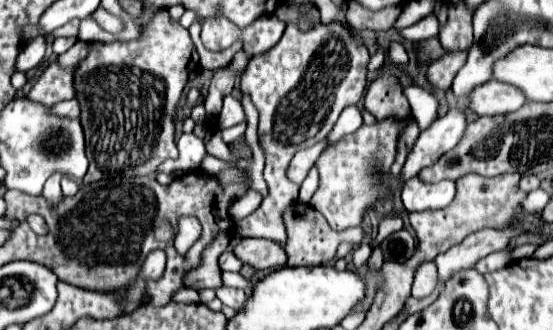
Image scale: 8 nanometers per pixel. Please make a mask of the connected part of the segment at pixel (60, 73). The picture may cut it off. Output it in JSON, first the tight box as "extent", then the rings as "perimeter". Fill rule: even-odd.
{"extent":[28,62,74,106],"perimeter":[[[52,62],[44,74],[40,76],[40,80],[36,82],[36,86],[28,92],[28,98],[32,102],[44,104],[44,106],[52,106],[60,100],[70,100],[74,98],[74,86],[72,86],[72,70],[74,68],[60,68],[58,62]]]}

